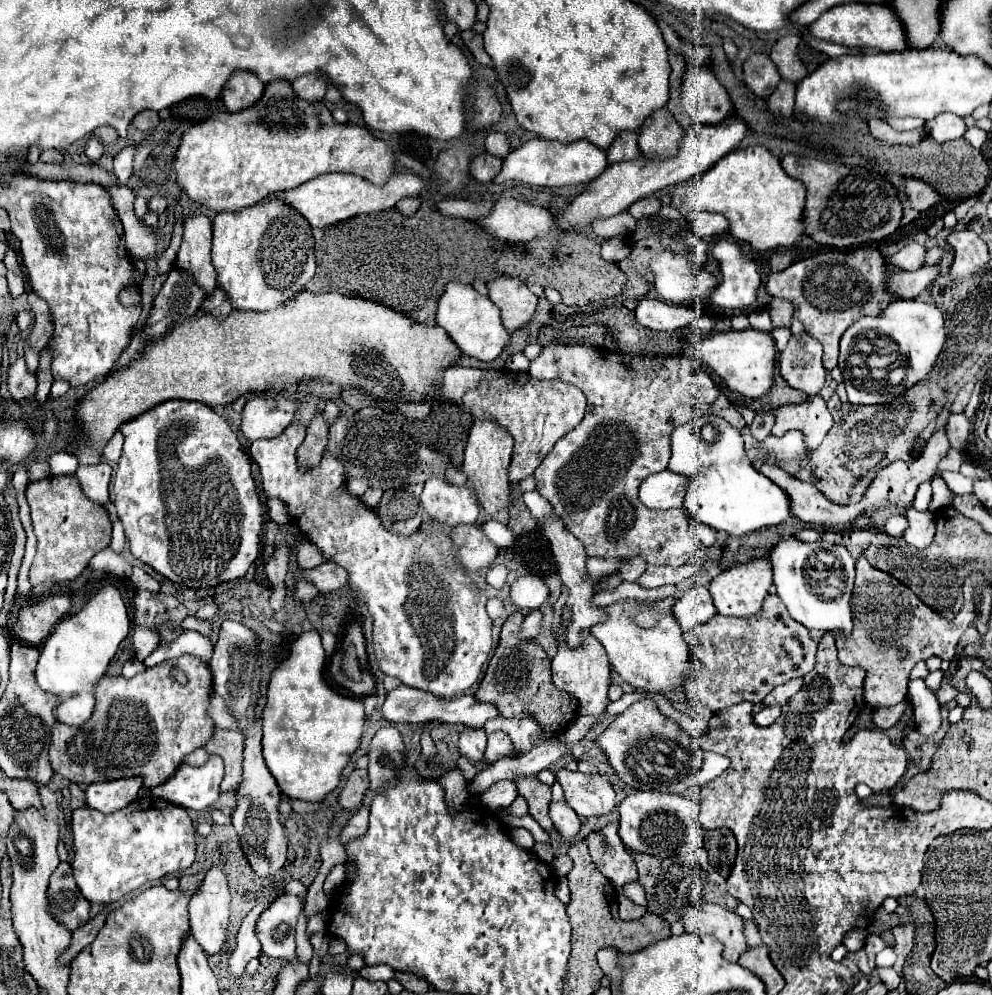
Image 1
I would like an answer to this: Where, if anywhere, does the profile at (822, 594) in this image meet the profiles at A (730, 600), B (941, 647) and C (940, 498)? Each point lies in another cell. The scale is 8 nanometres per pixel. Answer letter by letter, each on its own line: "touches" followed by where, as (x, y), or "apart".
A: touches (771, 567)
B: touches (850, 605)
C: apart

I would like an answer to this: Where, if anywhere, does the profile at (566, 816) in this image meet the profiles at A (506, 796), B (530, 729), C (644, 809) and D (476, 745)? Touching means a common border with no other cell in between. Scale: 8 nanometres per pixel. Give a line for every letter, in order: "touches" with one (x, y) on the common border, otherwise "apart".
A: apart
B: apart
C: apart
D: apart

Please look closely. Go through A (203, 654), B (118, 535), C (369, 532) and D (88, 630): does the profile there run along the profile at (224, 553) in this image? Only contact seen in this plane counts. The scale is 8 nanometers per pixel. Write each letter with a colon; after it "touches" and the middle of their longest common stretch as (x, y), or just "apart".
A: apart
B: touches (124, 530)
C: touches (285, 505)
D: apart

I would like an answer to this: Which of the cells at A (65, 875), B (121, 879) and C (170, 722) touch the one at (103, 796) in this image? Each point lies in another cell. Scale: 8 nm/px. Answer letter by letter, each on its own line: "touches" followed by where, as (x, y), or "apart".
A: apart
B: touches (112, 811)
C: touches (120, 777)

